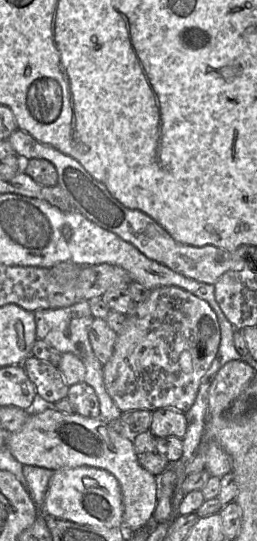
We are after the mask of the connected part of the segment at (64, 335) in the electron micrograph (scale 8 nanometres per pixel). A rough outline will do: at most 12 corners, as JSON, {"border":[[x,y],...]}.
{"border":[[89,302],[36,310],[36,337],[86,368],[100,418],[122,412],[106,391],[103,365],[88,336]]}

